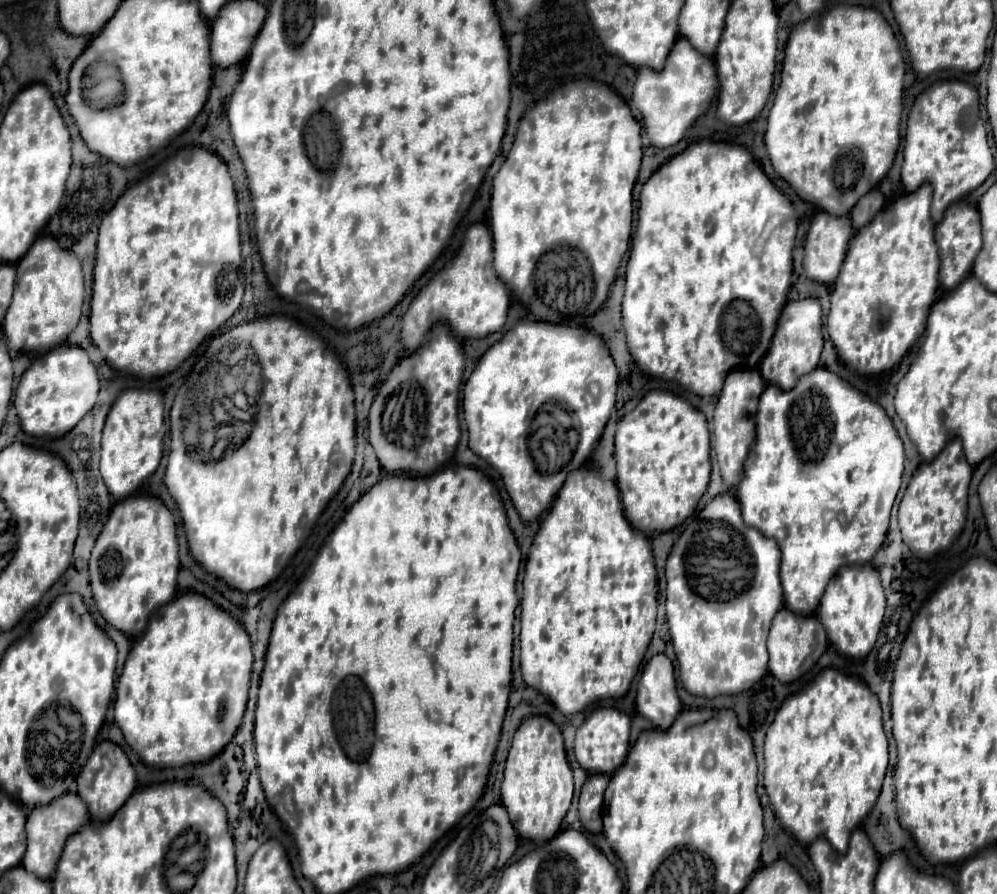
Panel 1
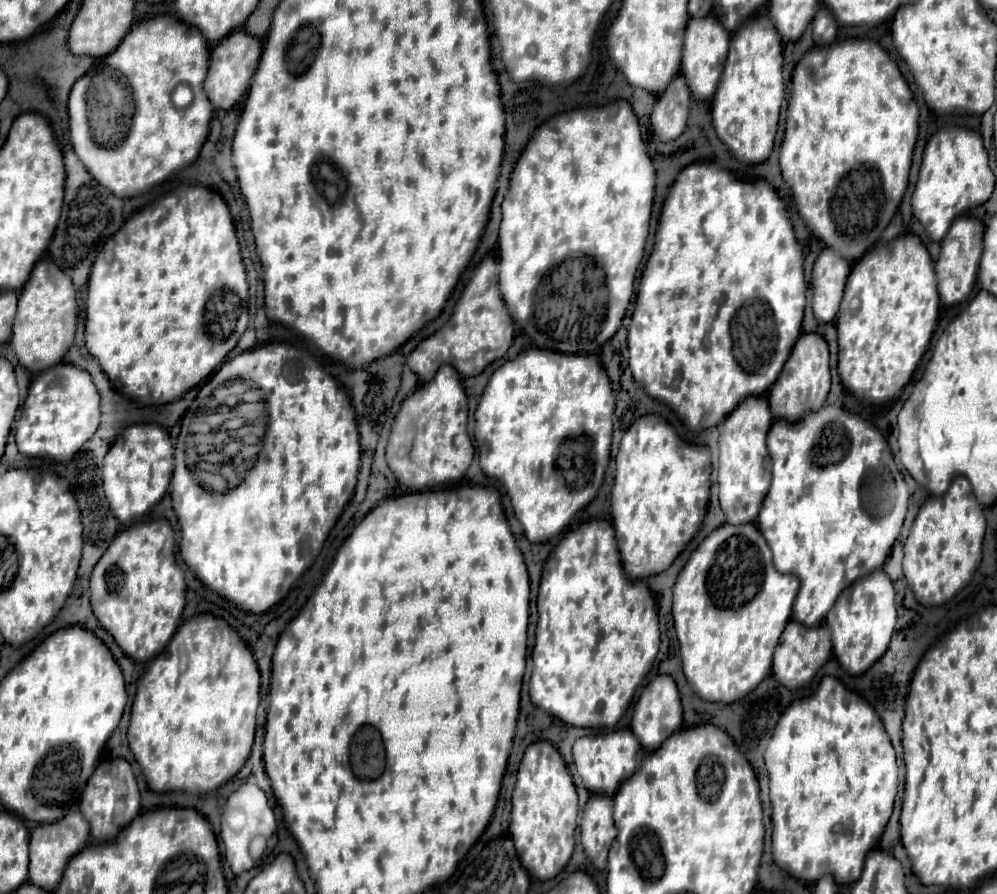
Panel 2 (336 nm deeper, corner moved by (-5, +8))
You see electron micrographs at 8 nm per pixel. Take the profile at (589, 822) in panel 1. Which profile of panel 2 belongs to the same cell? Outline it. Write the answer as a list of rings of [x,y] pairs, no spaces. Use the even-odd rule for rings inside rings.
[[[593,794],[581,820],[581,844],[585,856],[597,870],[605,870],[607,852],[615,840],[615,822],[611,820],[611,796]]]

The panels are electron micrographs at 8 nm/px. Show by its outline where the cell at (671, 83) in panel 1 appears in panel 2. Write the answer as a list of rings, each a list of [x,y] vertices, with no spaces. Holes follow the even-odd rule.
[[[677,76],[669,84],[665,94],[657,98],[657,104],[651,112],[653,130],[663,142],[675,140],[685,130],[689,106],[691,106],[691,92],[685,84],[685,78]]]

